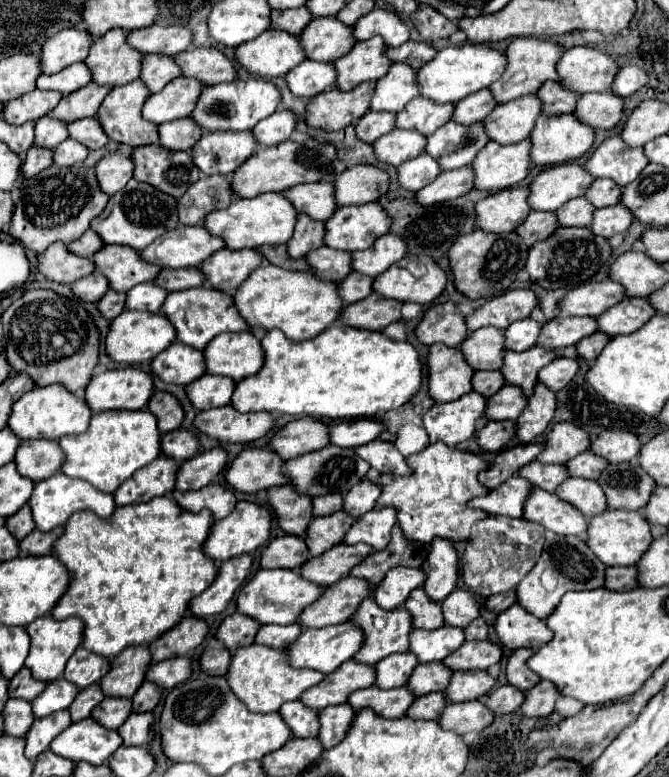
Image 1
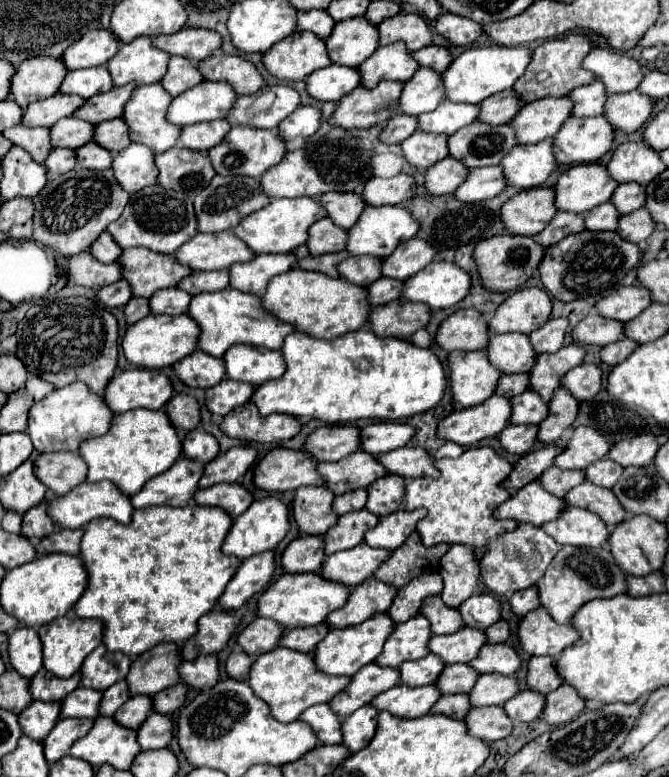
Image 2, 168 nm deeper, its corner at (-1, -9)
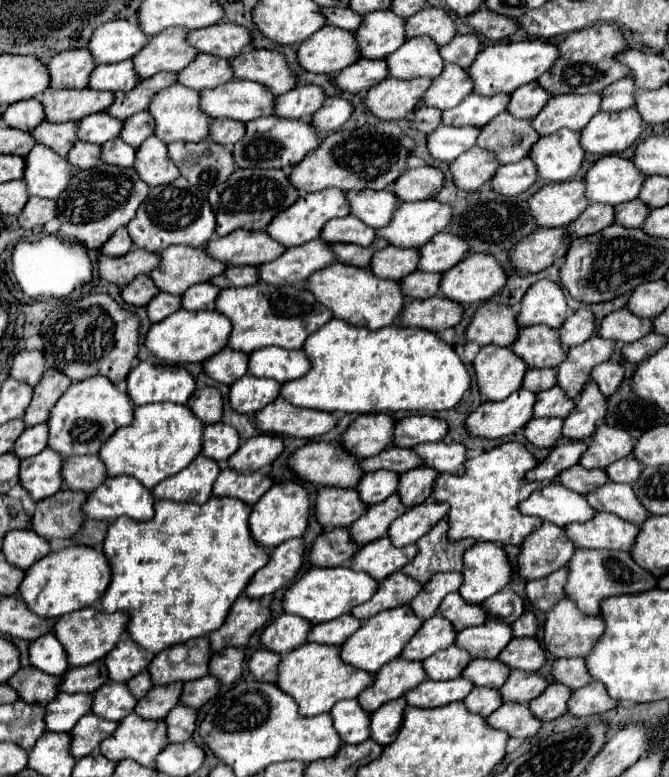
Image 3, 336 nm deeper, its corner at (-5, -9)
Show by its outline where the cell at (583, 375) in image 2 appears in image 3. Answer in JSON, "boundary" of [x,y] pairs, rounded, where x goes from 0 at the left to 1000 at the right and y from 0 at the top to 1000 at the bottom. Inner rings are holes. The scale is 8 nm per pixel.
{"boundary":[[[901,466],[886,474],[883,489],[895,497],[904,510],[913,510],[931,486],[931,474],[925,466]]]}

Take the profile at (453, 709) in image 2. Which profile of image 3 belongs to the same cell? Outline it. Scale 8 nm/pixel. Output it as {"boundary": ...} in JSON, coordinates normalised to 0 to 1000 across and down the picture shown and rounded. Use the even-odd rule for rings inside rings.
{"boundary":[[[707,885],[707,891],[692,901],[692,906],[707,919],[731,921],[737,914],[749,909],[749,901],[746,891],[740,891],[737,885]]]}

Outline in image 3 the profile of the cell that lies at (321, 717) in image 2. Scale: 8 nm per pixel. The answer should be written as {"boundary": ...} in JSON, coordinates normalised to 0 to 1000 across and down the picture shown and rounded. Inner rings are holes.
{"boundary":[[[510,901],[492,919],[510,955],[537,958],[552,950],[552,916],[546,916],[534,901]]]}

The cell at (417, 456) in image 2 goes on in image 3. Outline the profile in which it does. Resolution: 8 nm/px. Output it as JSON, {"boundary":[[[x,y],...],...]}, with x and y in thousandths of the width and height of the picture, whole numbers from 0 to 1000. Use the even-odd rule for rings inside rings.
{"boundary":[[[647,569],[647,571],[626,571],[620,574],[620,584],[629,589],[632,600],[647,602],[653,607],[671,607],[671,610],[686,610],[692,607],[692,595],[695,595],[695,574],[674,569]]]}

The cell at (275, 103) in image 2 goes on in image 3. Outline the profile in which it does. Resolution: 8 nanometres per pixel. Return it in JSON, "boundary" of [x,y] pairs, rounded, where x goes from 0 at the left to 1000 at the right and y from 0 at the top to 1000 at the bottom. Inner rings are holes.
{"boundary":[[[444,108],[435,118],[426,118],[411,126],[408,149],[462,154],[471,142],[480,139],[486,121],[477,111],[468,108]]]}

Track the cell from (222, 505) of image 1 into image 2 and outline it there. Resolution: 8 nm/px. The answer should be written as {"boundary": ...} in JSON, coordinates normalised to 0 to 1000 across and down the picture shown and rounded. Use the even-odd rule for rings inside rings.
{"boundary":[[[330,620],[330,623],[318,623],[312,628],[294,631],[291,646],[303,649],[303,651],[327,651],[327,654],[339,656],[348,667],[354,667],[357,662],[363,662],[375,651],[378,638],[360,623]]]}

